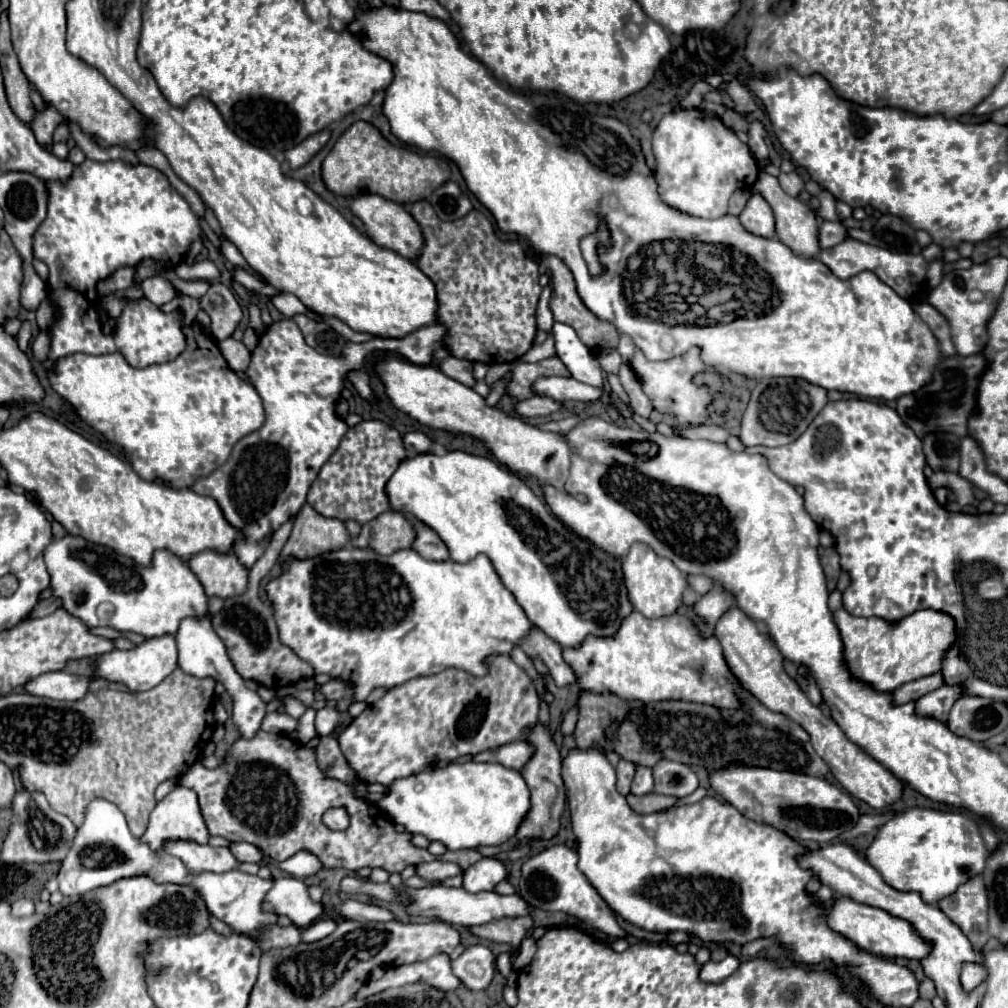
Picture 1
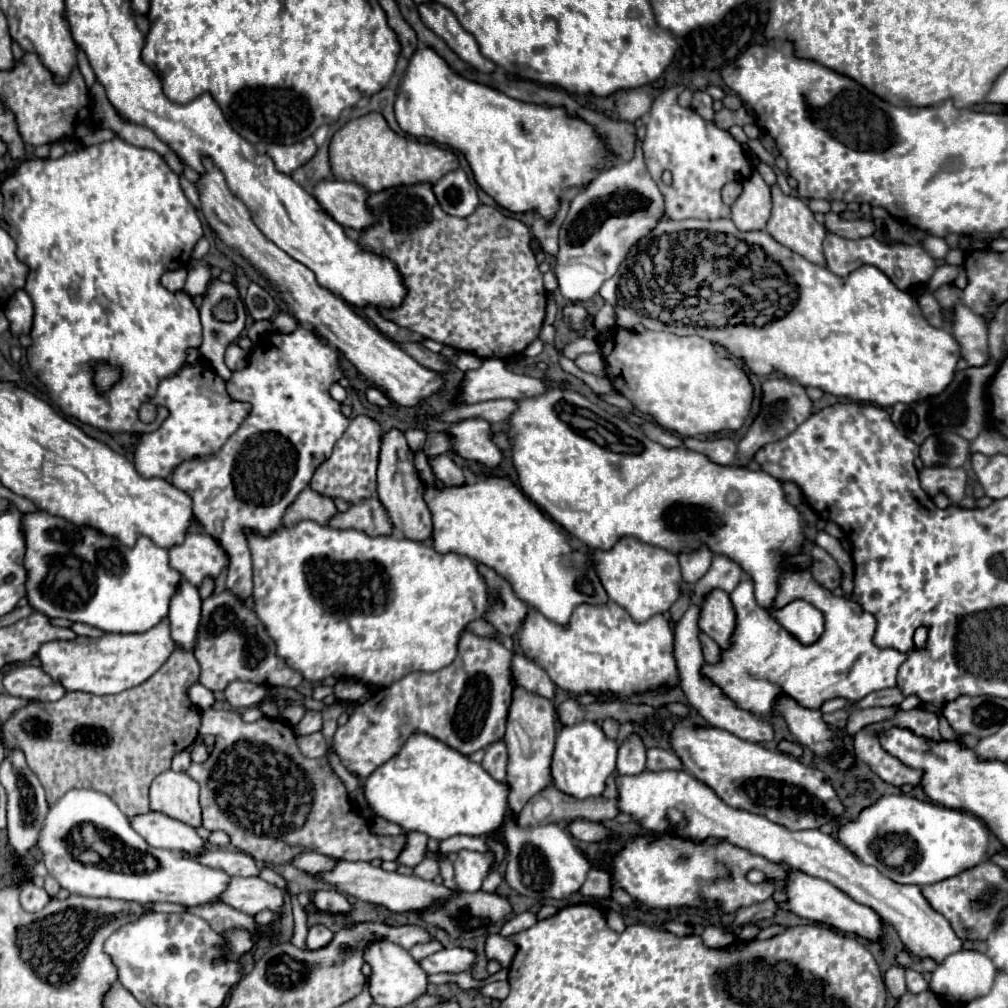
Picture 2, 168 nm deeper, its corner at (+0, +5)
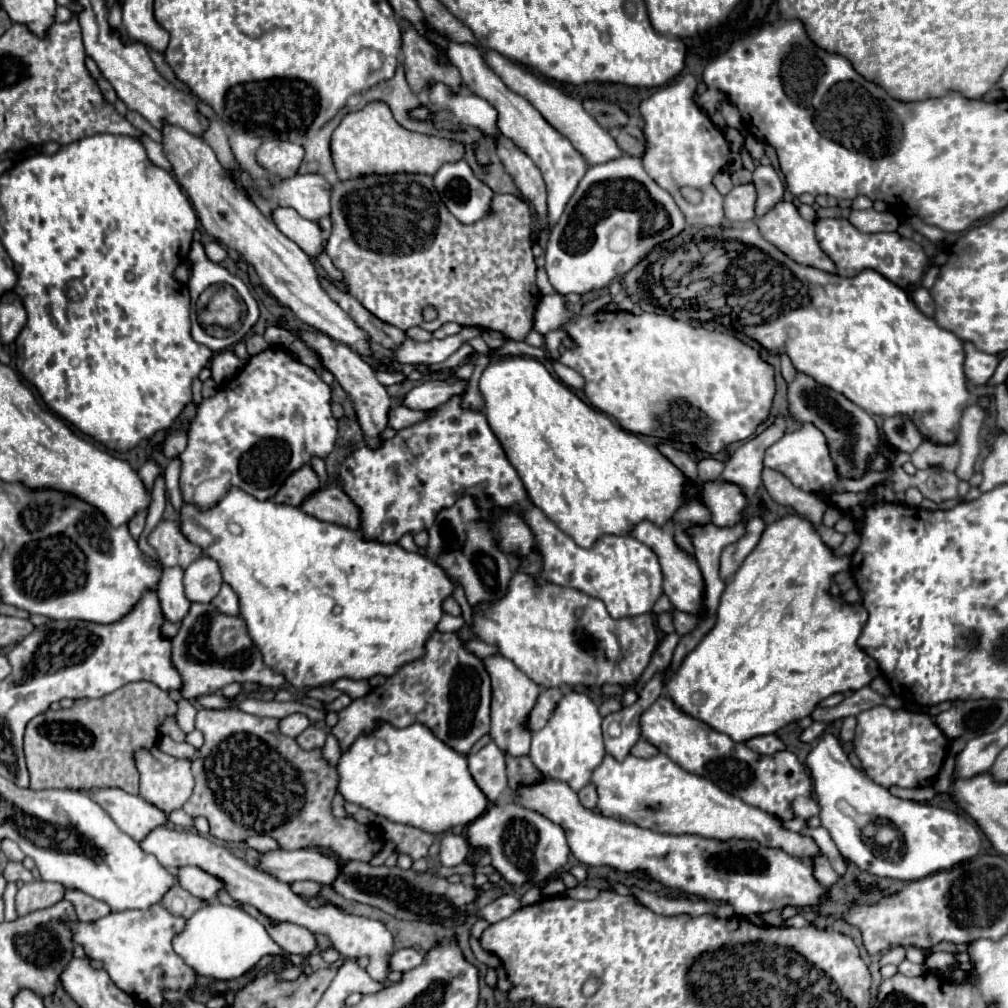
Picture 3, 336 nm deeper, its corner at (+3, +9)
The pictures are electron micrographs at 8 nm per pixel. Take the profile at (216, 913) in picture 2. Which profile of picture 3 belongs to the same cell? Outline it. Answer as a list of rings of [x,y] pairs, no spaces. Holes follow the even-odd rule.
[[[174,884],[172,890],[162,898],[160,902],[168,912],[176,914],[176,916],[192,916],[198,908],[202,908],[202,904],[206,904],[204,900],[198,900],[196,896],[190,896],[190,892],[186,892],[180,884]]]

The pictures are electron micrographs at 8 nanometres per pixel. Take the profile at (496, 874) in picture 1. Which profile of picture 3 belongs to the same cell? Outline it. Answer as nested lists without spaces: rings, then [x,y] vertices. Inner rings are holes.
[[[444,834],[440,844],[440,862],[444,866],[458,866],[466,860],[470,852],[470,844],[462,834]]]

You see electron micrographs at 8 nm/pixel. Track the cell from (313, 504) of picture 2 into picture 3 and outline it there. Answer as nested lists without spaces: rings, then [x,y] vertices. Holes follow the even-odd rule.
[[[304,466],[298,472],[288,476],[288,480],[280,486],[278,494],[274,496],[274,502],[288,504],[288,506],[300,506],[308,496],[312,496],[320,488],[322,488],[322,482],[318,480],[316,472],[310,466]]]

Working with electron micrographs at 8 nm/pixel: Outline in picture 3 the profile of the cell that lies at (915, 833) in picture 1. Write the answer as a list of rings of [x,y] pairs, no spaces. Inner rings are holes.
[[[824,734],[818,740],[818,746],[808,754],[806,766],[814,780],[822,826],[828,828],[840,854],[854,862],[860,870],[880,878],[910,882],[926,878],[938,870],[948,870],[980,852],[980,830],[974,822],[952,810],[892,796],[884,786],[872,782],[866,774],[856,770],[844,754],[840,740],[830,734]],[[882,820],[890,822],[902,834],[900,842],[880,844],[864,836],[864,828],[868,824]]]

